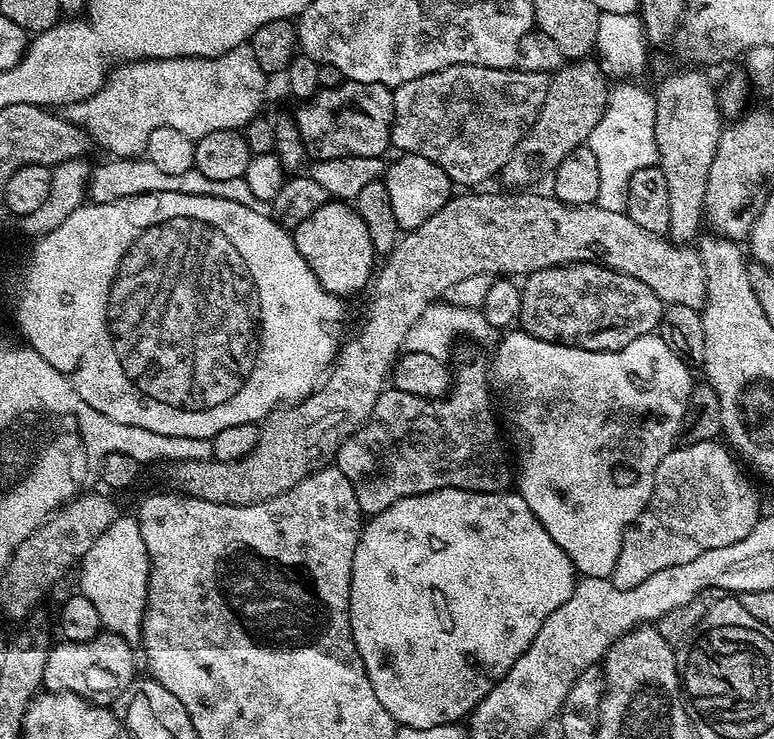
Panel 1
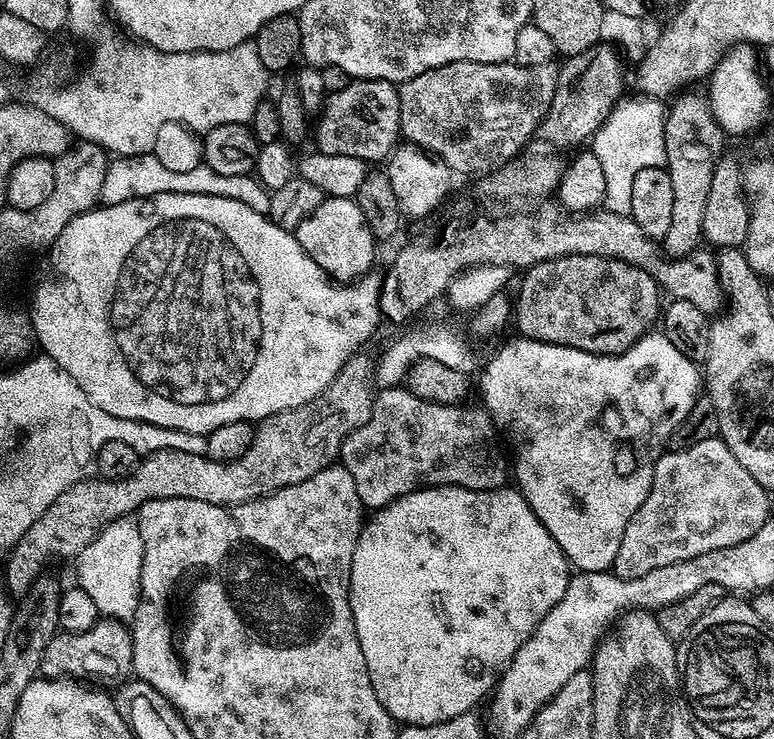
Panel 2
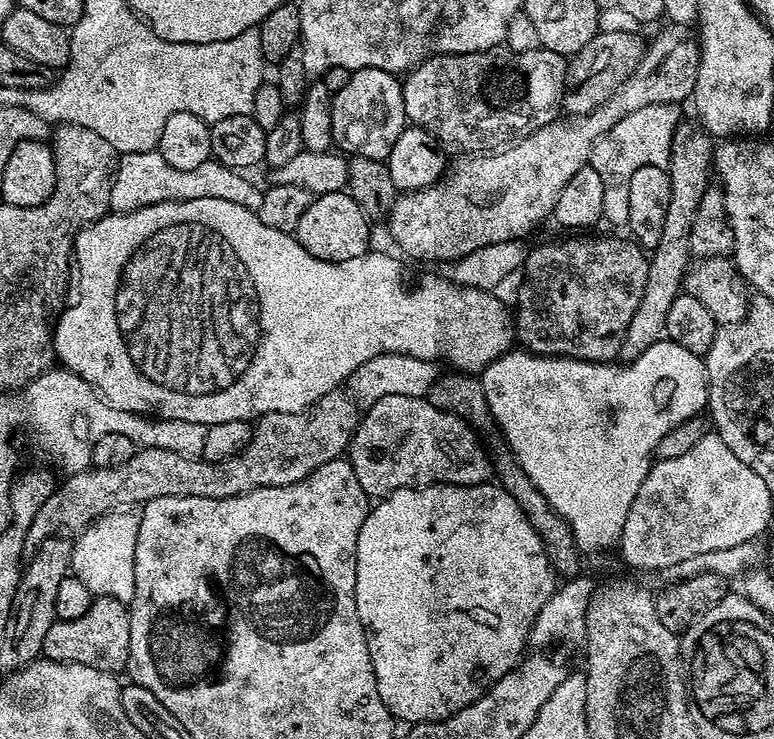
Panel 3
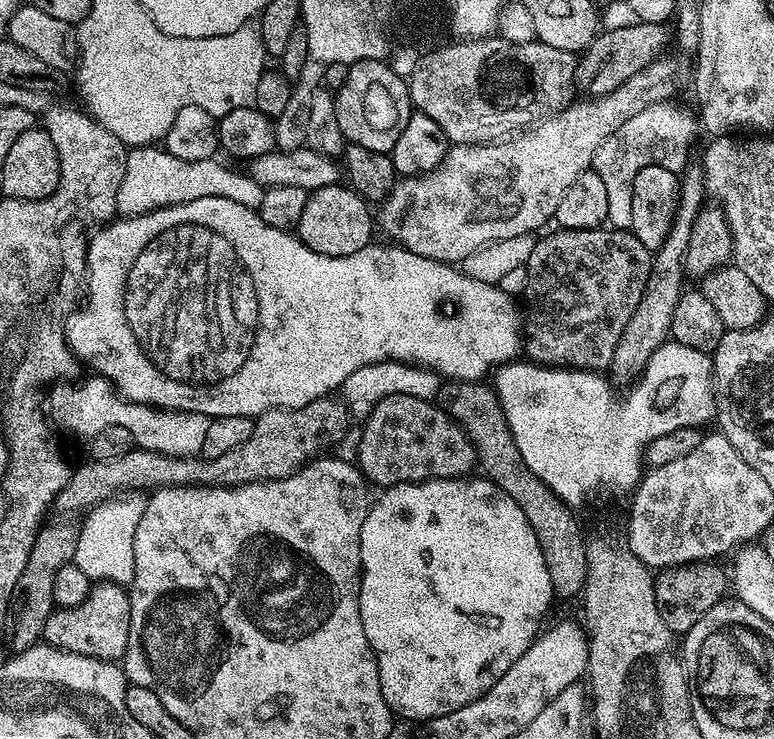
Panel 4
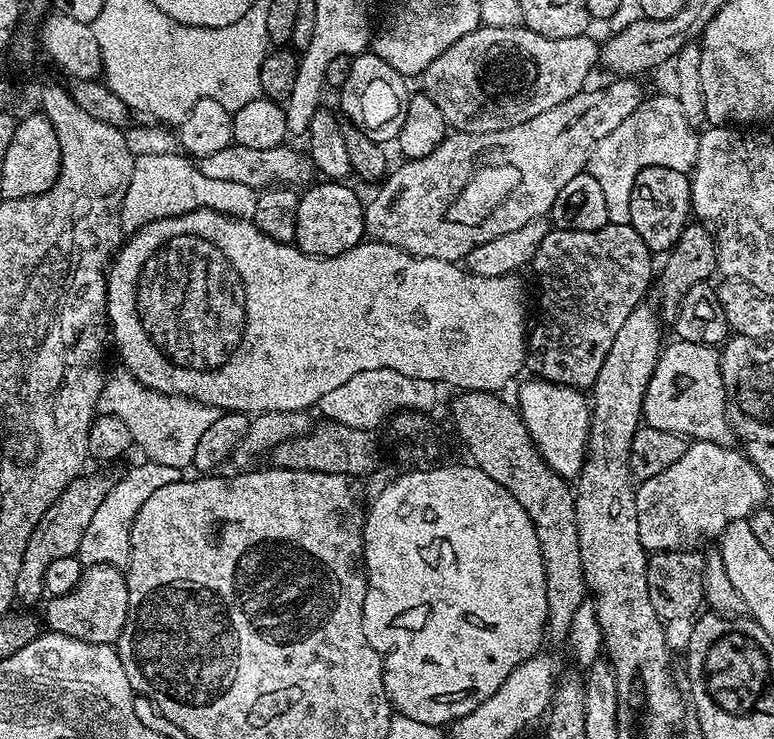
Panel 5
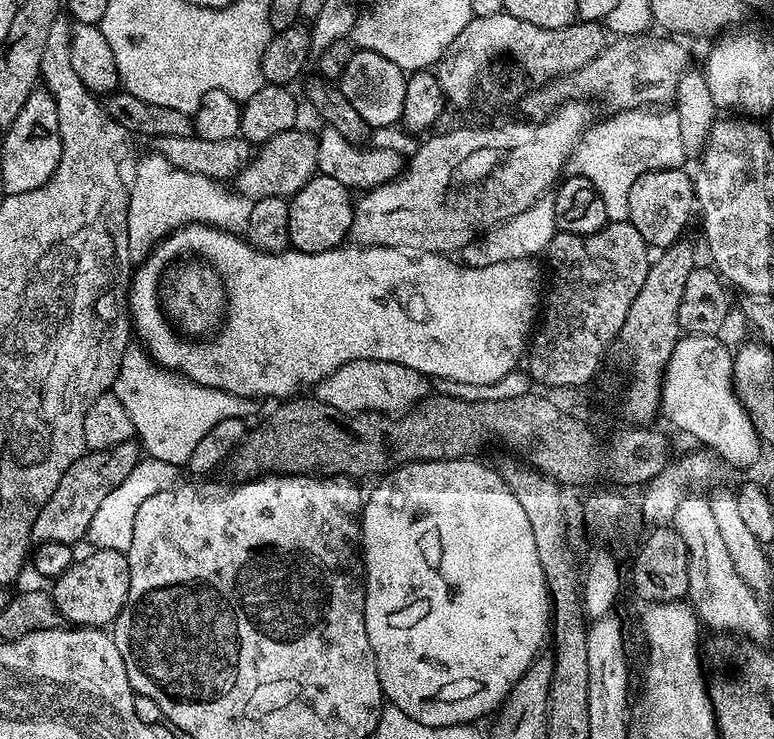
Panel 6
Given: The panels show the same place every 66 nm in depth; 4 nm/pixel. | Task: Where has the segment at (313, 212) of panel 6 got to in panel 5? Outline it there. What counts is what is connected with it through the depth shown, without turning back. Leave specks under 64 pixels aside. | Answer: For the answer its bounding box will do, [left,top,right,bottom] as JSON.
[295,182,365,256]

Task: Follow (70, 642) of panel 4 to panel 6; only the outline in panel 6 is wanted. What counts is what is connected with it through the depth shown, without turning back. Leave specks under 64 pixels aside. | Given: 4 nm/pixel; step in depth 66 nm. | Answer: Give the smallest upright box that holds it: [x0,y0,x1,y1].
[50,550,130,629]

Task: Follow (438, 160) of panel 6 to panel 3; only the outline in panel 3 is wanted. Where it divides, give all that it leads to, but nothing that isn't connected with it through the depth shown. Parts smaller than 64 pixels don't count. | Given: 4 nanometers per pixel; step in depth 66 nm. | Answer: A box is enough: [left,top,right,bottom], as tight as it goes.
[386,31,700,262]

